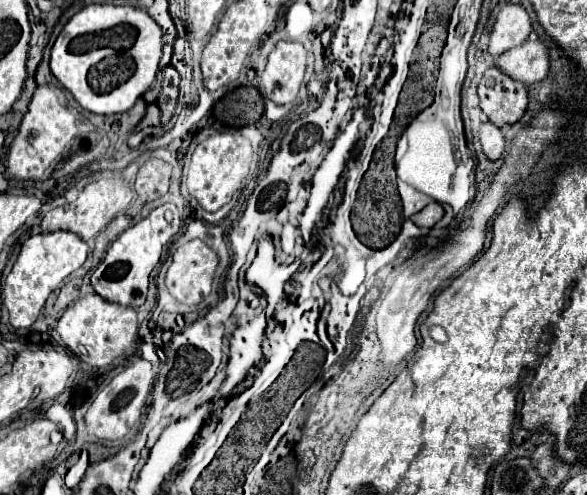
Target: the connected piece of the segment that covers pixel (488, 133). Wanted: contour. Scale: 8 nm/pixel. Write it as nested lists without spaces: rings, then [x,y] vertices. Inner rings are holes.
[[[485,121],[479,129],[479,141],[481,141],[481,147],[485,151],[485,155],[491,159],[491,161],[497,161],[501,155],[503,155],[503,149],[505,149],[505,135],[501,129],[497,129],[491,121]]]

